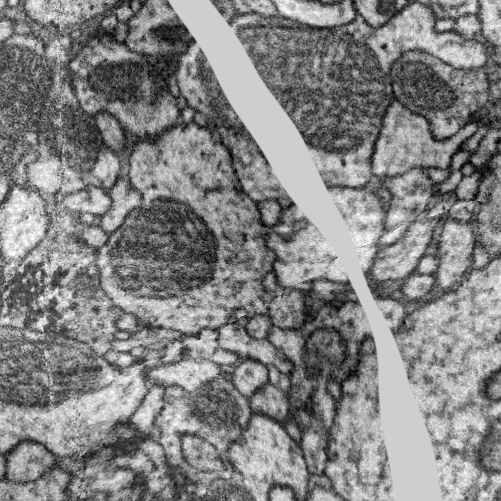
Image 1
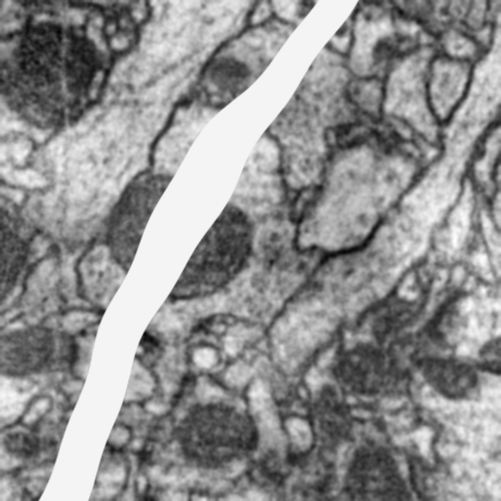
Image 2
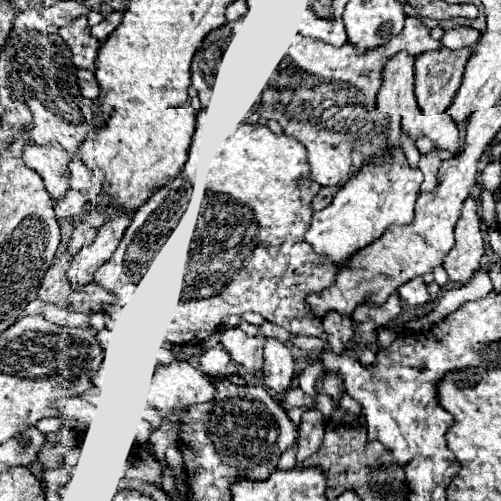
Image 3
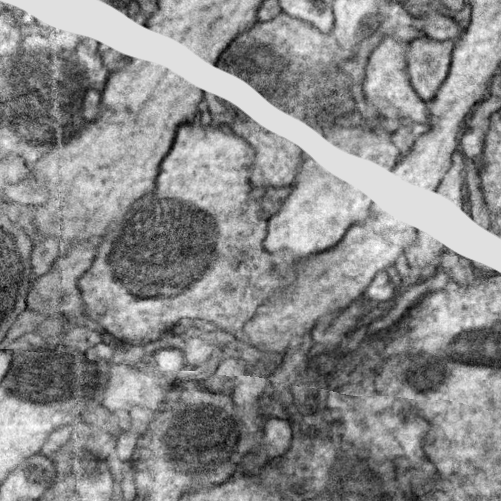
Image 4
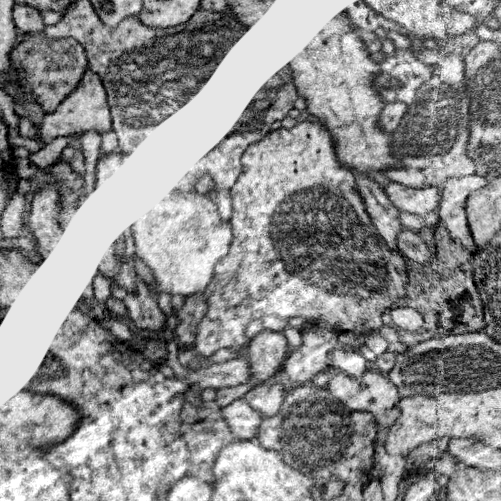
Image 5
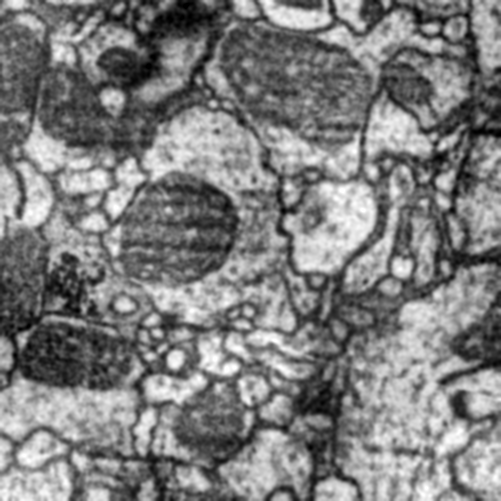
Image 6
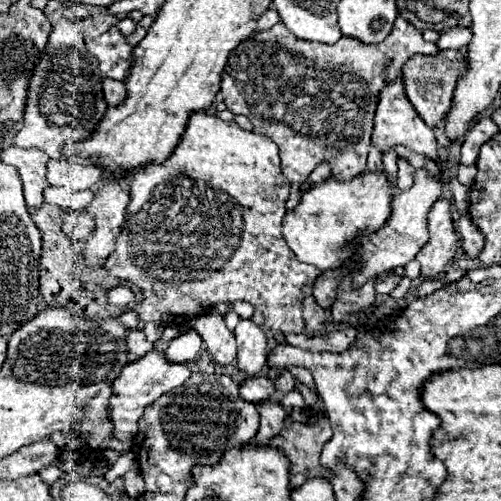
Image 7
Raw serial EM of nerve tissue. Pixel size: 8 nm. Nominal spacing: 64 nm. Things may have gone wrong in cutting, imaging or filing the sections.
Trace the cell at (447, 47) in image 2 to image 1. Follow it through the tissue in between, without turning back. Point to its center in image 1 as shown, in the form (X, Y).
(468, 26)

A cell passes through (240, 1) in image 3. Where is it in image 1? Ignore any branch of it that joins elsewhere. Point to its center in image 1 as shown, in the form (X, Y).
(261, 3)

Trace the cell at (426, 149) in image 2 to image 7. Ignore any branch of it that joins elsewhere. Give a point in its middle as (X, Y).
(406, 172)

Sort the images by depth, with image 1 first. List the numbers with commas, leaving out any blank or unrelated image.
1, 6, 5, 7, 3, 4, 2

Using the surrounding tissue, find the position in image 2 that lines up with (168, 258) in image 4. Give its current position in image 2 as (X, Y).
(207, 259)

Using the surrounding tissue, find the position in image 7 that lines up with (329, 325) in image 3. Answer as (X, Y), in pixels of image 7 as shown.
(306, 321)

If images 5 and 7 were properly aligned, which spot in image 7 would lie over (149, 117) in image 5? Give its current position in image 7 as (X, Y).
(333, 144)

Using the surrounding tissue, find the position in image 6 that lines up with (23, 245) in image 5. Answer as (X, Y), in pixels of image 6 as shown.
(452, 260)

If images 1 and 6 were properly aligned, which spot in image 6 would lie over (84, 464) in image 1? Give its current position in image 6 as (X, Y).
(89, 454)

